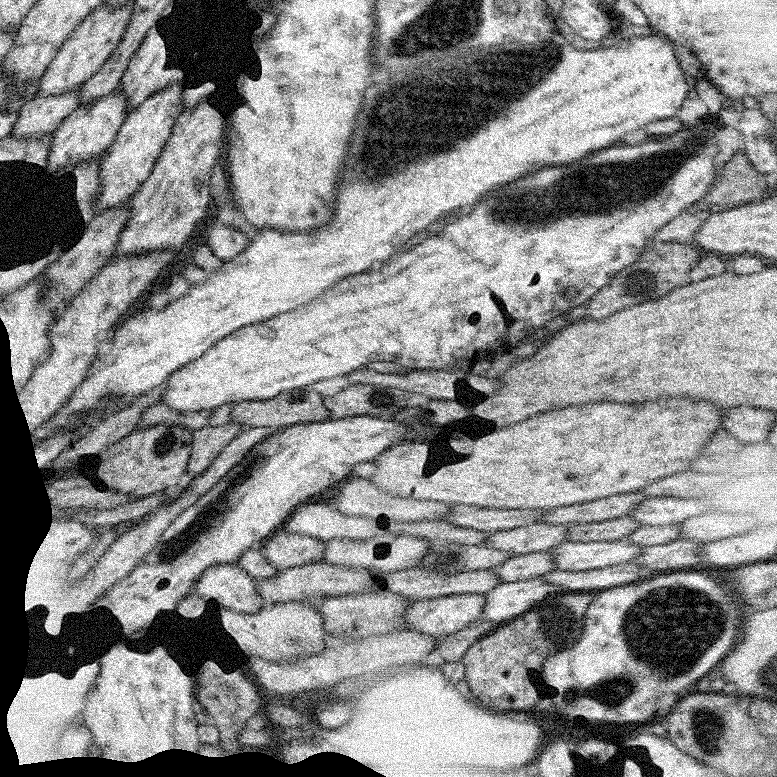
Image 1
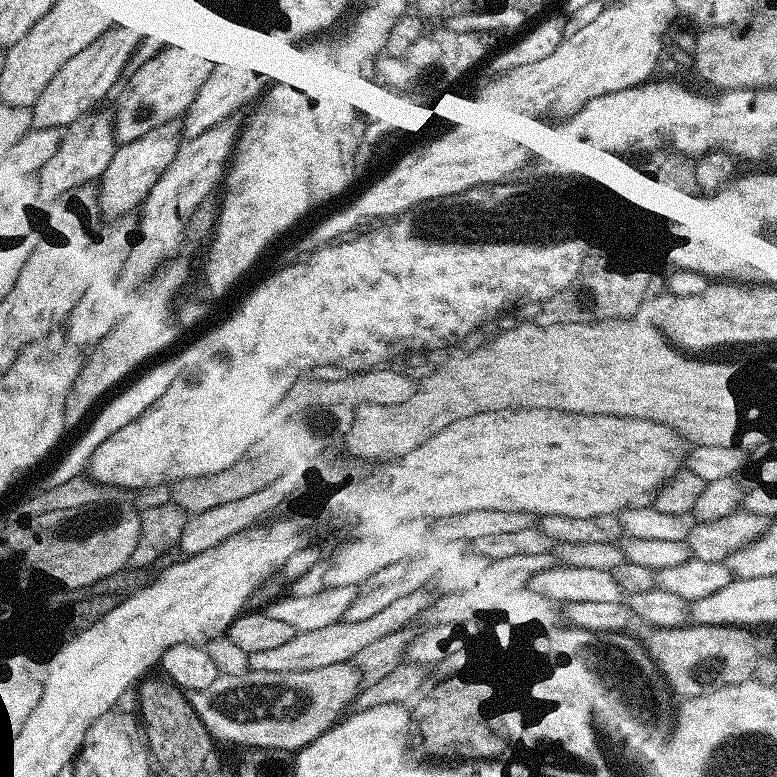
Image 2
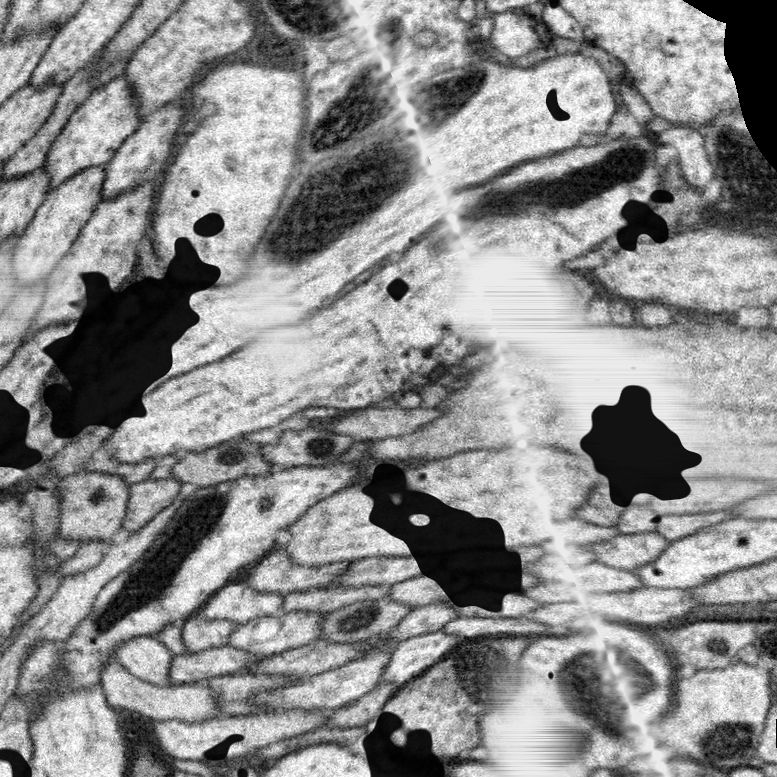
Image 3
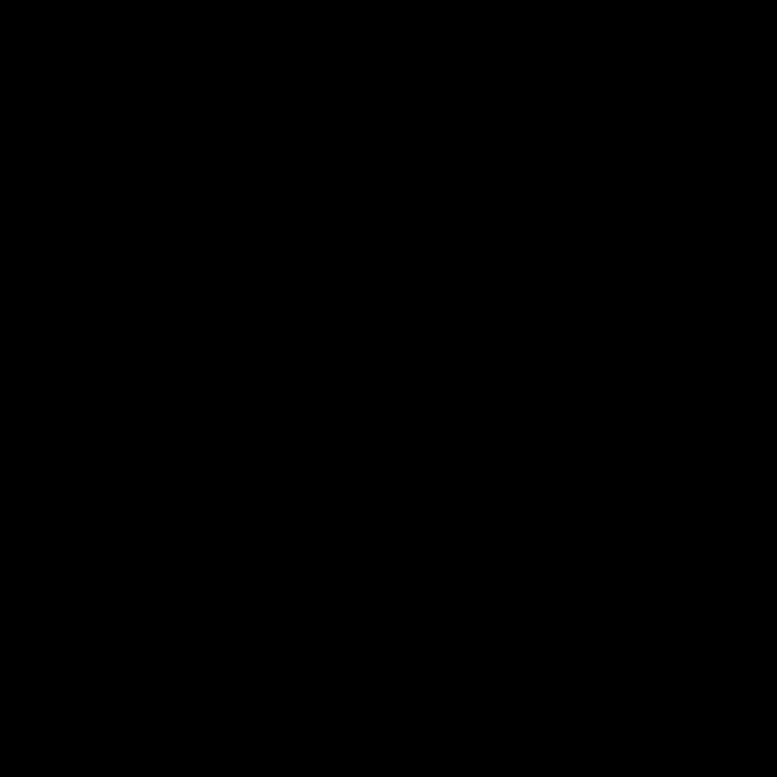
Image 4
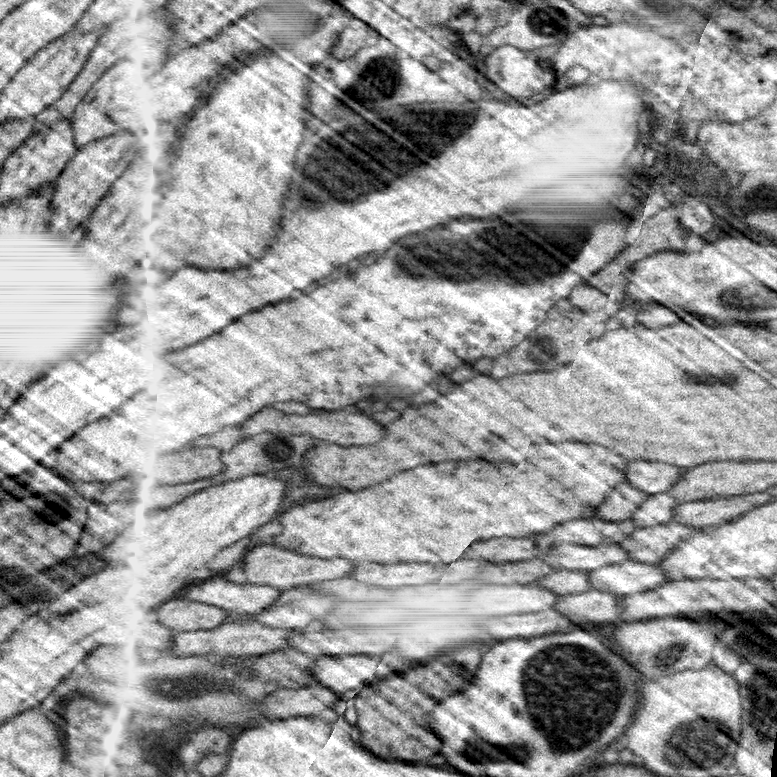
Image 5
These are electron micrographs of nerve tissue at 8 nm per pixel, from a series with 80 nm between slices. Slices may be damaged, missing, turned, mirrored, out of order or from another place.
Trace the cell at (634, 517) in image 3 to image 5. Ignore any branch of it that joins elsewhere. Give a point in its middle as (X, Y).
(660, 509)

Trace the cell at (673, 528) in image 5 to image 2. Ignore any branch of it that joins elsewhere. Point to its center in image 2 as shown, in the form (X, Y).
(711, 542)

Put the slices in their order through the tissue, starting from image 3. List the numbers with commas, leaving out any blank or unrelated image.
3, 1, 5, 2

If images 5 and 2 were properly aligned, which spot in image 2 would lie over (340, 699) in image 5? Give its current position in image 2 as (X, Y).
(413, 680)

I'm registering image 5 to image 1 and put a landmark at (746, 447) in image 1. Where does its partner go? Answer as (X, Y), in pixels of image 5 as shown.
(636, 495)

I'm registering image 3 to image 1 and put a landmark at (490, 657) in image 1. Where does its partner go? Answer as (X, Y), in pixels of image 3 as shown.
(408, 716)

